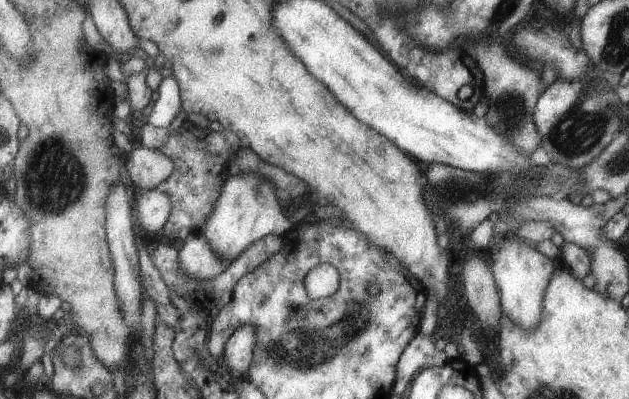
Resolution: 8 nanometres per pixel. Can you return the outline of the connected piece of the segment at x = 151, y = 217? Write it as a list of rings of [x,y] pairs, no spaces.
[[[160,188],[144,191],[136,205],[136,216],[140,227],[148,233],[160,236],[173,212],[173,199]]]

